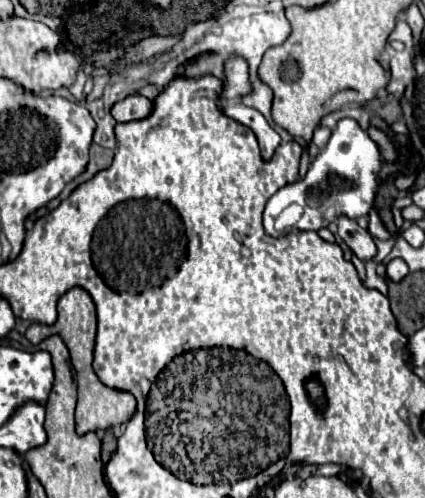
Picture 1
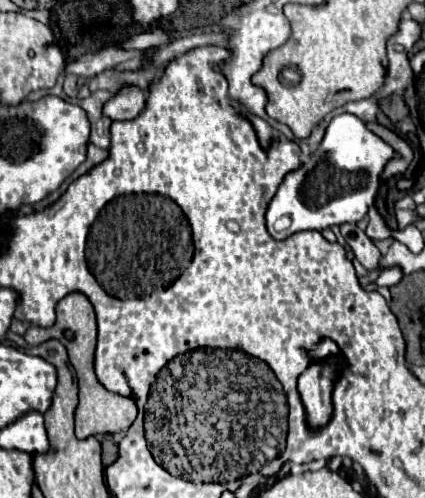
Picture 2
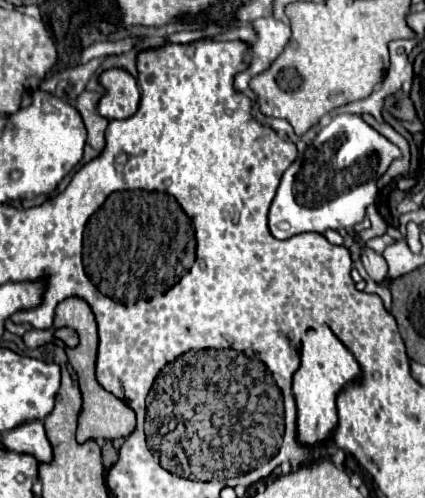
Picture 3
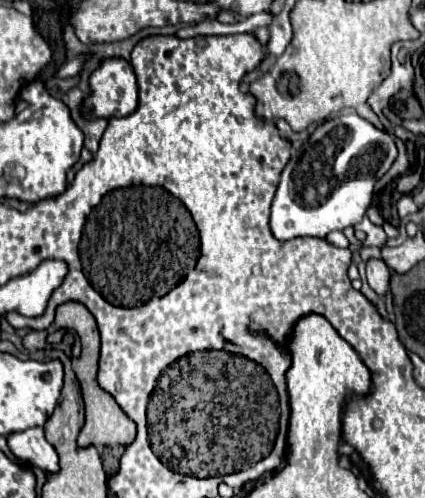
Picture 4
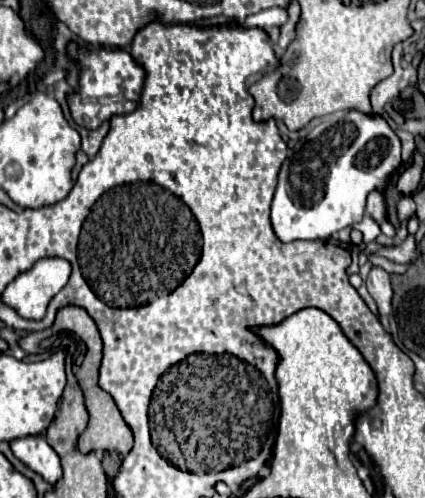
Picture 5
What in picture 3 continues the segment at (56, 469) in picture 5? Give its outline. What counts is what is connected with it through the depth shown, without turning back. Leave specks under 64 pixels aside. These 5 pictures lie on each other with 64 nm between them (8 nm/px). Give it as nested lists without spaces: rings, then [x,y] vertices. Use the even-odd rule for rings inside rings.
[[[30,420],[4,432],[2,444],[6,450],[18,454],[32,454],[38,462],[52,462],[52,446],[40,420]]]

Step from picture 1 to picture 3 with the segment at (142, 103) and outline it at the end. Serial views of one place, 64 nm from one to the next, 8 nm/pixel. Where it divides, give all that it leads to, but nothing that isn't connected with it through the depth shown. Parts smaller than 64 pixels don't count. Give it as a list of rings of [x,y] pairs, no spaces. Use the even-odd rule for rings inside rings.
[[[106,70],[100,74],[100,84],[106,88],[98,104],[98,112],[108,120],[122,120],[136,114],[140,106],[138,82],[126,70]]]

